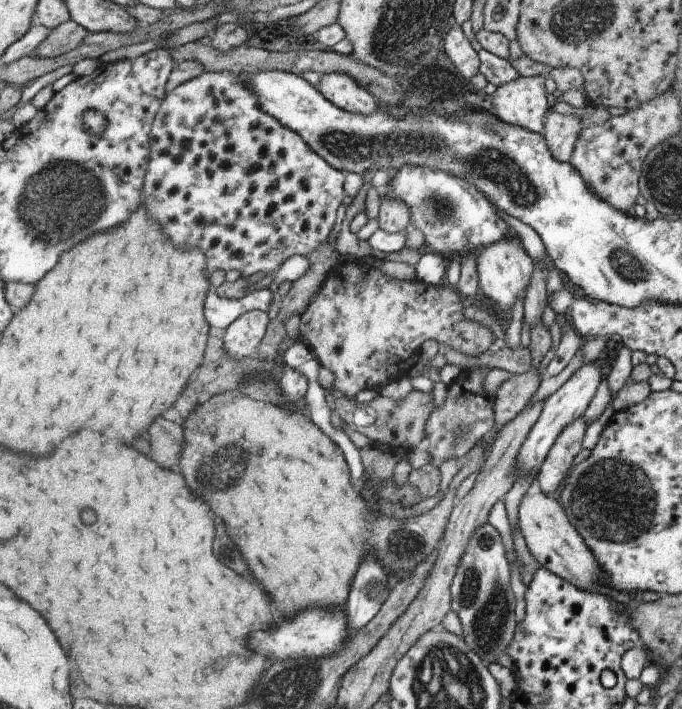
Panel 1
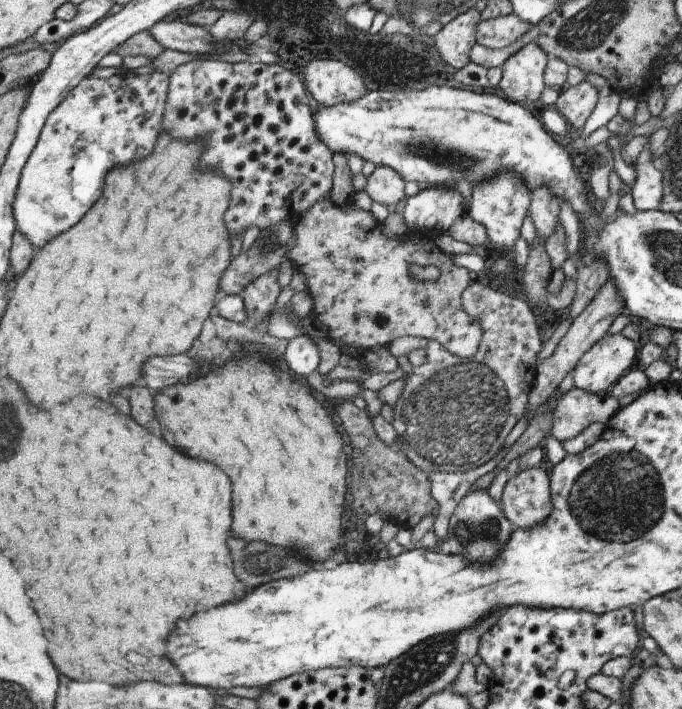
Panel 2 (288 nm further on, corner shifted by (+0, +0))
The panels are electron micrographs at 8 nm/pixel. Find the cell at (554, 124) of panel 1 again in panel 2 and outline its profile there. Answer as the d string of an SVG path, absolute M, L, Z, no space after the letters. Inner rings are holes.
M581 82L573 88L567 88L565 92L561 90L555 102L555 110L565 118L567 124L581 130L591 110L595 108L595 102L597 102L597 90L589 82Z

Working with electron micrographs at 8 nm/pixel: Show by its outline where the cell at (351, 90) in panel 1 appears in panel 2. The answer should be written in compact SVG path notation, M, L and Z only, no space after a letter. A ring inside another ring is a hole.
M331 58L311 60L303 78L313 102L327 108L351 104L369 92L369 86L355 68Z

